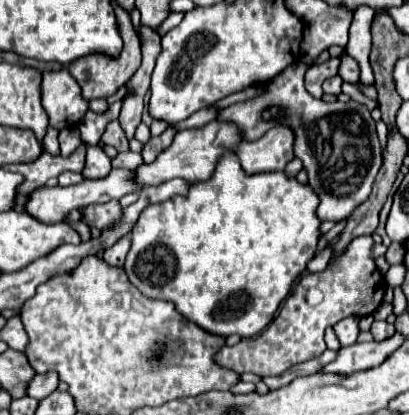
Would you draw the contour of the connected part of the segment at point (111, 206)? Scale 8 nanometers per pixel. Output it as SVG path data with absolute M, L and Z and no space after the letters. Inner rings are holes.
M109 200L105 204L91 204L85 208L83 220L87 224L93 224L95 228L105 228L105 224L113 224L121 216L121 206L119 200Z

